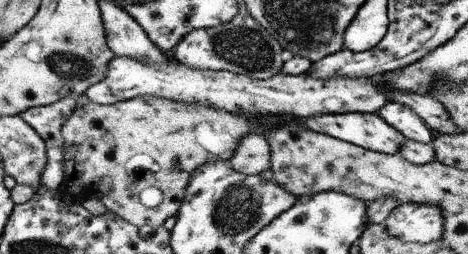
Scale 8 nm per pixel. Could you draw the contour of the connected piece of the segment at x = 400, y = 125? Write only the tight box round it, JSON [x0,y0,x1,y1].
[375,102,433,144]

